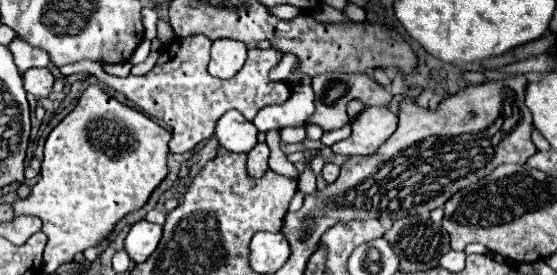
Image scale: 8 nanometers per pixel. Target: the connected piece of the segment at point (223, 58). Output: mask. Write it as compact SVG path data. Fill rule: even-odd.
M214 40L212 42L212 58L208 64L208 72L214 78L232 78L246 62L246 44L240 40Z

